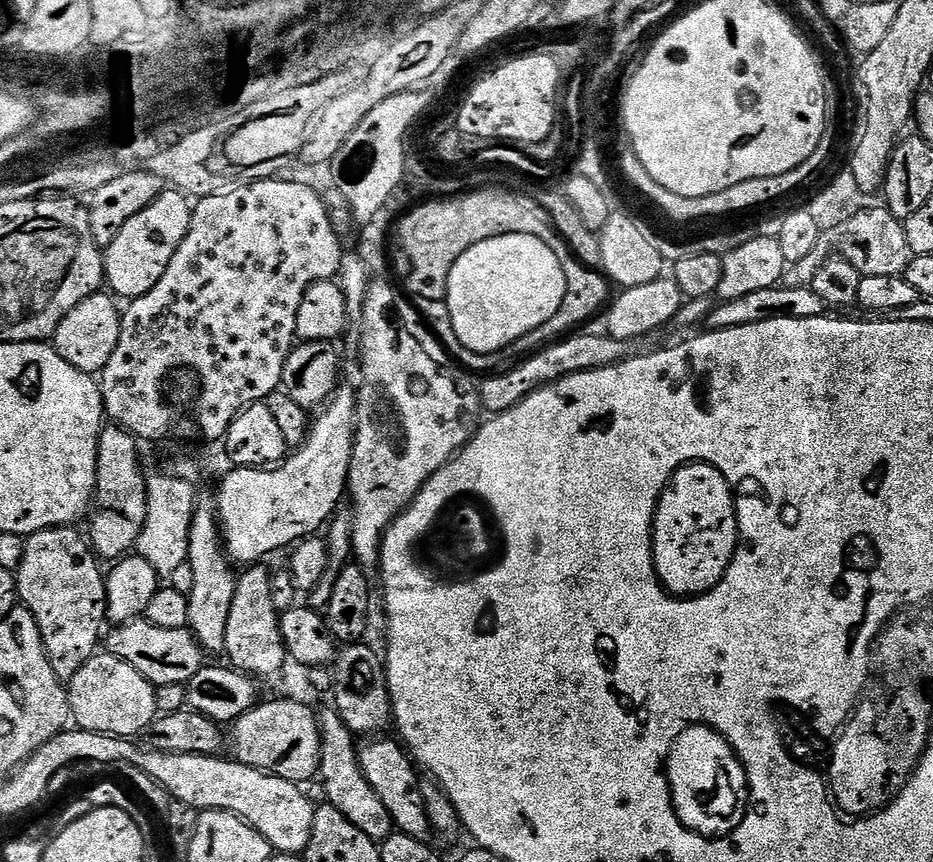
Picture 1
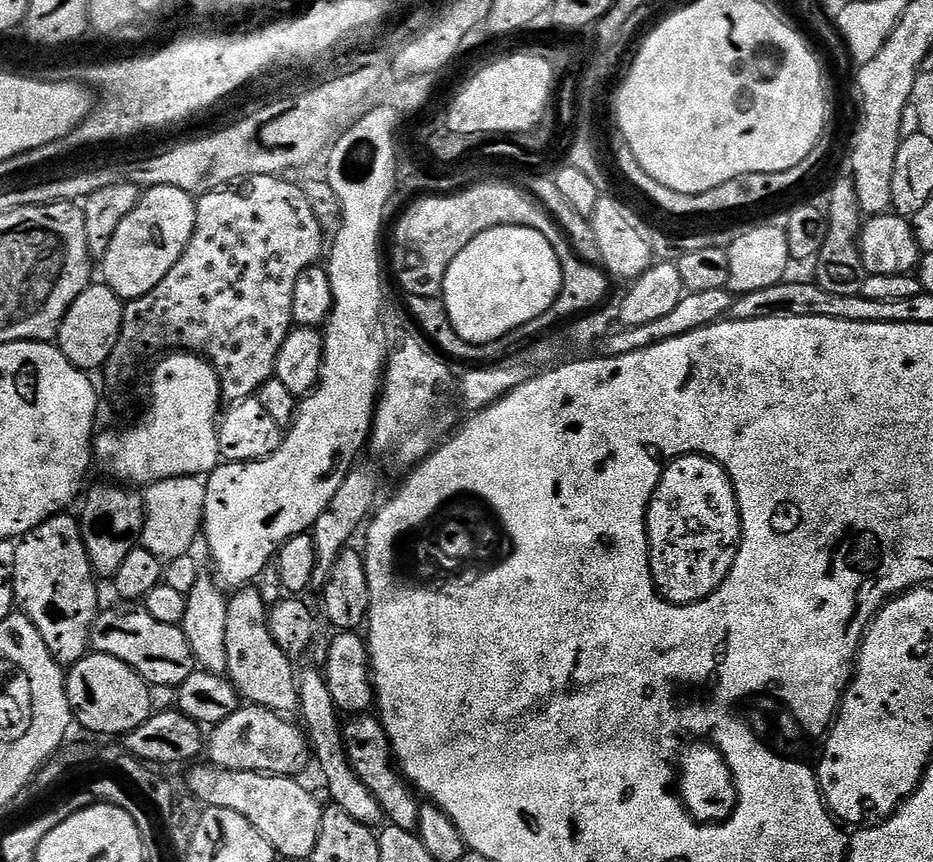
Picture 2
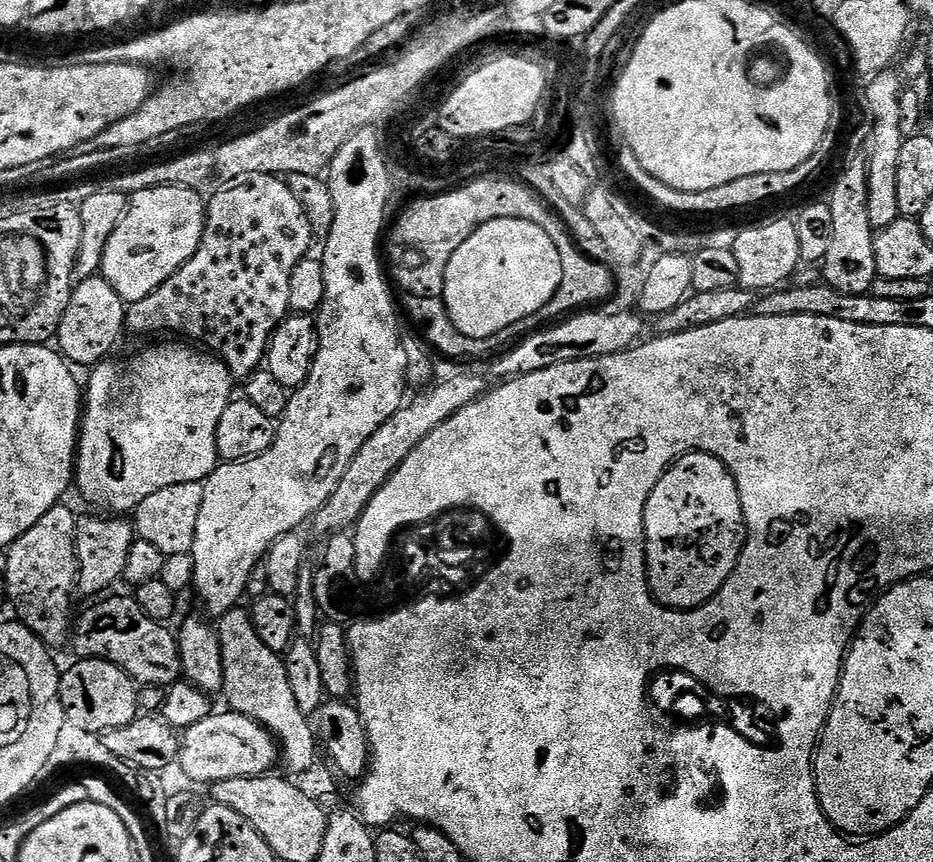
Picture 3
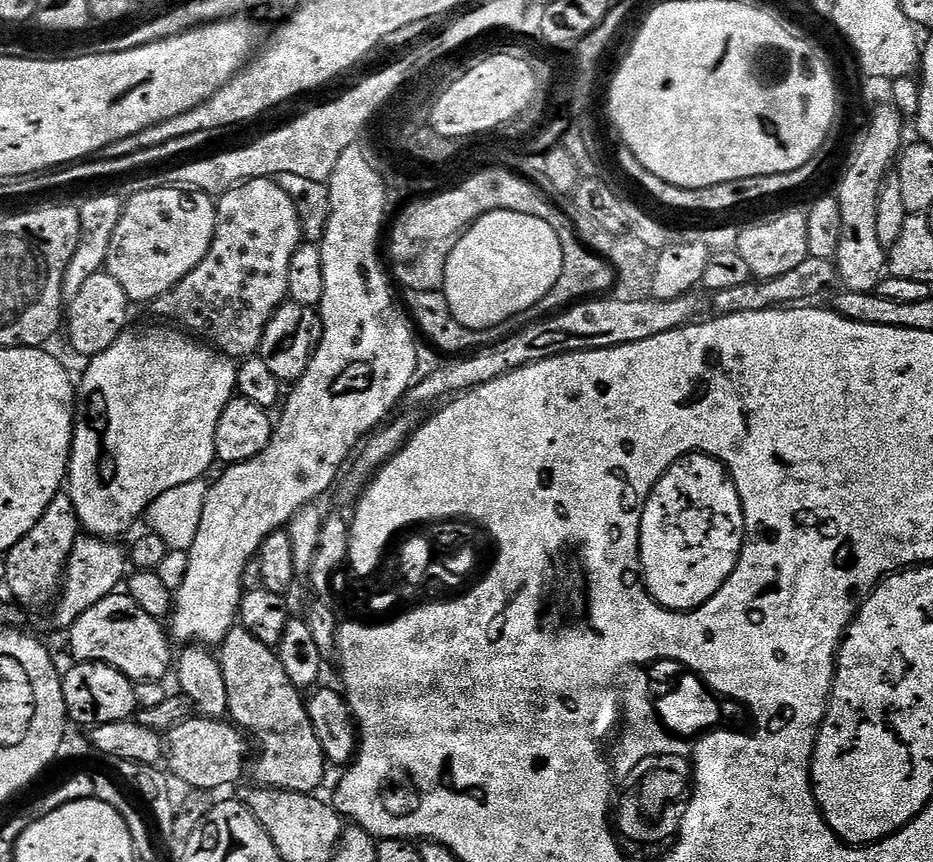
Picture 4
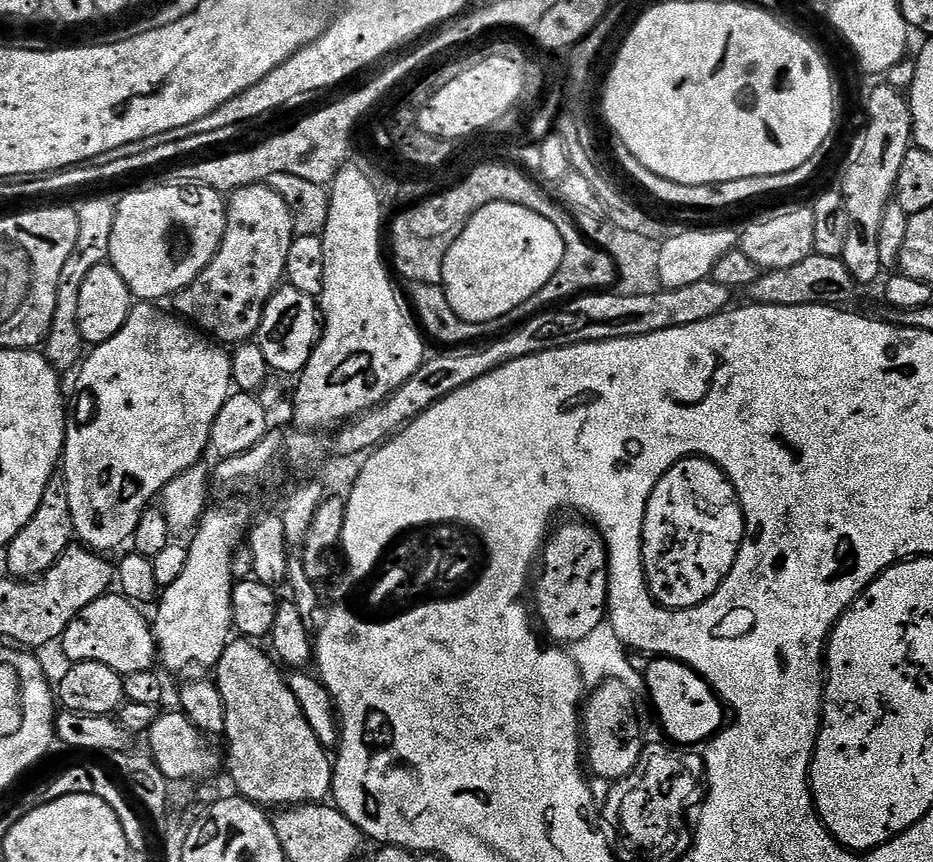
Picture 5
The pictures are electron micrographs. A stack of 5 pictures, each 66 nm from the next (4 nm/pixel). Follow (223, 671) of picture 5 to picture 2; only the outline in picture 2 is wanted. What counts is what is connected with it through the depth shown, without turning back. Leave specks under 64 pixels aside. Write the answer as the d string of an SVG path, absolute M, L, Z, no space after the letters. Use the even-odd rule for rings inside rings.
M256 586L233 591L226 610L226 658L228 659L227 679L232 681L237 693L244 696L249 705L268 708L271 712L292 714L300 702L298 676L292 673L293 661L282 650L268 629L270 608L262 602Z

